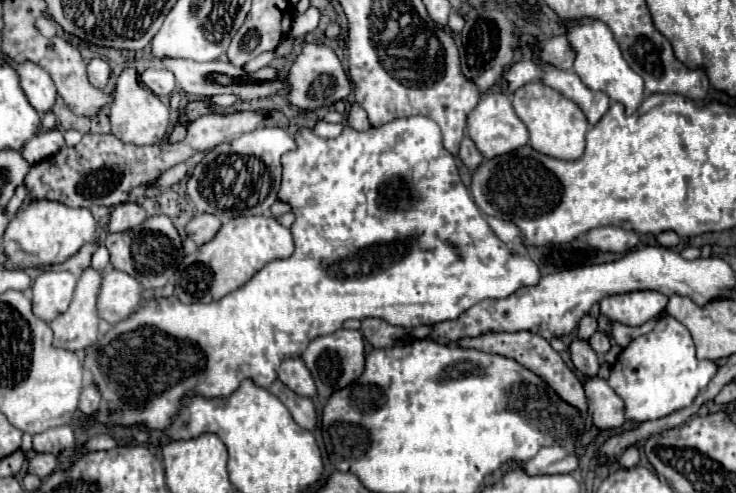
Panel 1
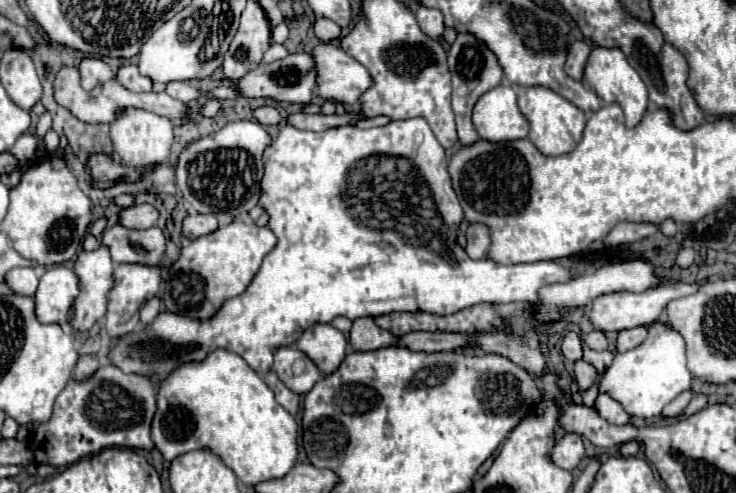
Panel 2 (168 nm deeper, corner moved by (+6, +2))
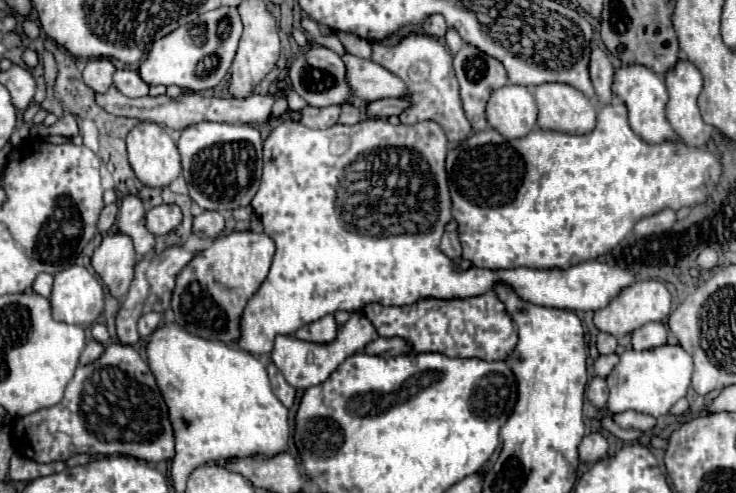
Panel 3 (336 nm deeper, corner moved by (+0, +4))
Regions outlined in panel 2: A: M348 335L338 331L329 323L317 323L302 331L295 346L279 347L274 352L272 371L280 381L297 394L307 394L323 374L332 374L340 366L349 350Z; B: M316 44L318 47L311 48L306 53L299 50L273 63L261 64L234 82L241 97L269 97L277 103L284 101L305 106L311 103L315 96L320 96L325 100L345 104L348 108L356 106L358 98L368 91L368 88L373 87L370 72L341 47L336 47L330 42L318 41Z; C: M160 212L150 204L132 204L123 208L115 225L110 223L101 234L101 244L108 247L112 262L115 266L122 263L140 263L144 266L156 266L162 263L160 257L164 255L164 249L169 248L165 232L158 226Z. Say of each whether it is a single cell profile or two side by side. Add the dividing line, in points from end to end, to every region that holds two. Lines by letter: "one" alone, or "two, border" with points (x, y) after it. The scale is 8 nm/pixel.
A: two, border (295, 345), (315, 364), (322, 374)
B: two, border (310, 50), (315, 62), (317, 82), (315, 95)
C: two, border (116, 220), (124, 226), (134, 229), (143, 229), (157, 225)

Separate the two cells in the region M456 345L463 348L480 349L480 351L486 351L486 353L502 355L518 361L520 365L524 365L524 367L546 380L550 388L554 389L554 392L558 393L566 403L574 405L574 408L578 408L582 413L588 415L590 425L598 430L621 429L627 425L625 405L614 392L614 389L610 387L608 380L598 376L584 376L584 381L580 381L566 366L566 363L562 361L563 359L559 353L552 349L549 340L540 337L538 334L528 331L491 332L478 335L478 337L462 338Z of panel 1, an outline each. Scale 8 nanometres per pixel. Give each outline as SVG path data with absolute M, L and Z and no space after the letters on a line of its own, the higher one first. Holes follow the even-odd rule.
M528 331L491 332L478 335L478 337L462 338L456 345L463 348L480 349L480 351L486 351L486 353L502 355L518 361L520 365L524 365L524 367L527 367L527 369L530 369L530 371L546 380L550 388L554 389L554 392L558 393L566 403L574 405L574 408L580 409L582 413L587 415L587 402L582 387L583 381L576 378L577 376L562 361L563 359L559 353L552 349L549 340L544 339L544 337Z
M584 376L582 387L590 425L598 430L626 427L625 405L608 380L598 376Z

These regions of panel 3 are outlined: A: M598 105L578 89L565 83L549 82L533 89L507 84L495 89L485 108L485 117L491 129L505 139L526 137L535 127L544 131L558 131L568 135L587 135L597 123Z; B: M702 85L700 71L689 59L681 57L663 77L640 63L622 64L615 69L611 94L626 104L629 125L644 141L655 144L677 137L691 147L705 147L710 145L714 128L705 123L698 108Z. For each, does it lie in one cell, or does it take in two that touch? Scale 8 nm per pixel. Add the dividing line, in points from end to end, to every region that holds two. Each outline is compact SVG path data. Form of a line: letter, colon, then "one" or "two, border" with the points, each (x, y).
A: two, border (532, 89), (532, 96), (537, 108), (536, 126)
B: two, border (663, 77), (666, 90), (665, 118), (676, 136)

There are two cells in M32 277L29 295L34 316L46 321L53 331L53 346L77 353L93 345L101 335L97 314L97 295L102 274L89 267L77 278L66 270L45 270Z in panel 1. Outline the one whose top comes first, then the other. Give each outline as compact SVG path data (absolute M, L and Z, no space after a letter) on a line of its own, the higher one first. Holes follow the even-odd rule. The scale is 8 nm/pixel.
M91 266L82 273L76 284L68 310L58 315L49 324L50 329L53 331L54 347L82 353L83 350L93 345L97 338L99 338L101 335L101 320L97 314L97 295L99 288L101 288L101 280L102 274L97 273L97 270Z
M45 270L32 277L29 295L34 316L50 324L72 302L79 278L66 270Z

